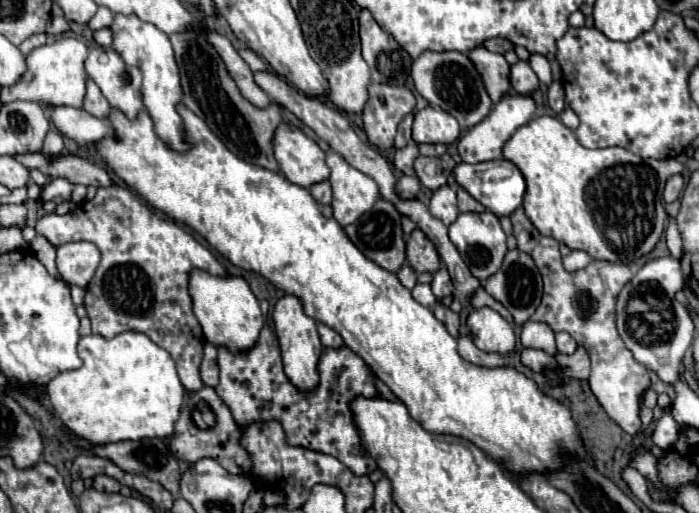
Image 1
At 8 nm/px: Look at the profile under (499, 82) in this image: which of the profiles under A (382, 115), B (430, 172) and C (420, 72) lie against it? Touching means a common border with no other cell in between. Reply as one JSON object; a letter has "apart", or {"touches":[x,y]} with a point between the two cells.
{"A":"apart","B":"apart","C":{"touches":[480,78]}}

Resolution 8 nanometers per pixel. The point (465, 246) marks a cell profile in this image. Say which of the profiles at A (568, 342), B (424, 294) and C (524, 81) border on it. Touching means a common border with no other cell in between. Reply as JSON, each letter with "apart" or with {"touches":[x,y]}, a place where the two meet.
{"A":"apart","B":"apart","C":"apart"}

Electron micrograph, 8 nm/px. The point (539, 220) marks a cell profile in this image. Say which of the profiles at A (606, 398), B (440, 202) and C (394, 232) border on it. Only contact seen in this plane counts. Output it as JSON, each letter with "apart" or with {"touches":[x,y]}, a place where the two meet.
{"A":{"touches":[536,227]},"B":"apart","C":"apart"}

